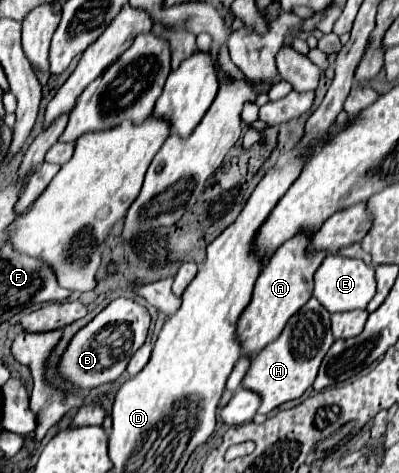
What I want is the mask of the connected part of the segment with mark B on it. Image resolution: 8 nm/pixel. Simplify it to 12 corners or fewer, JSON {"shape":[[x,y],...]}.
{"shape":[[114,299],[70,339],[58,375],[78,389],[116,381],[150,315]]}

